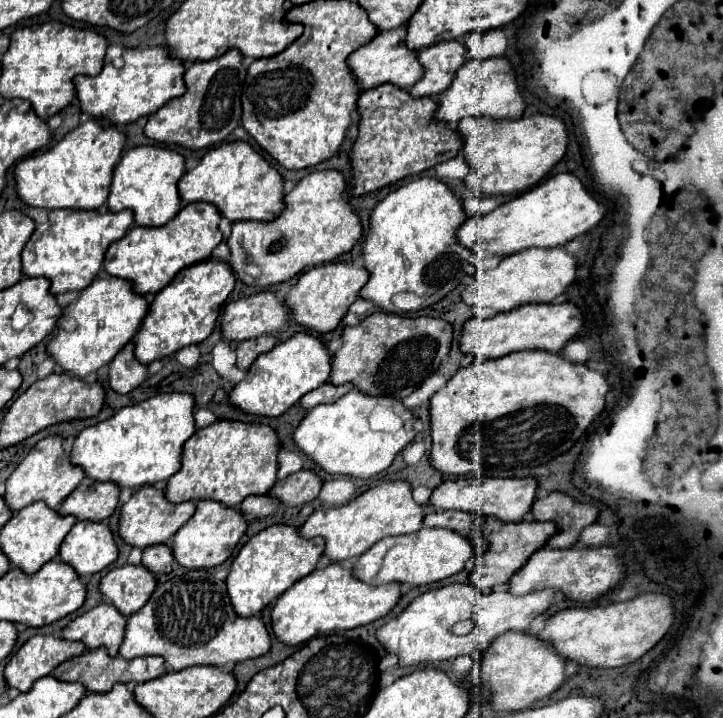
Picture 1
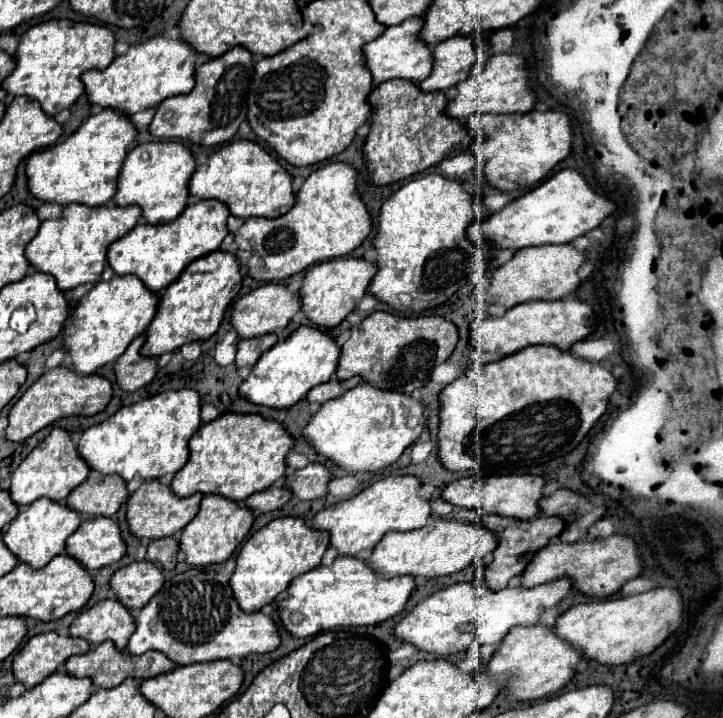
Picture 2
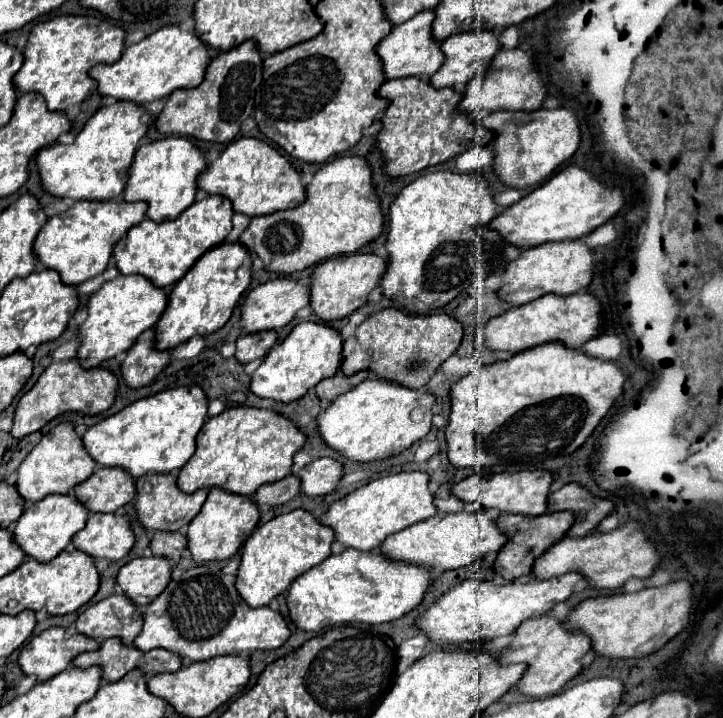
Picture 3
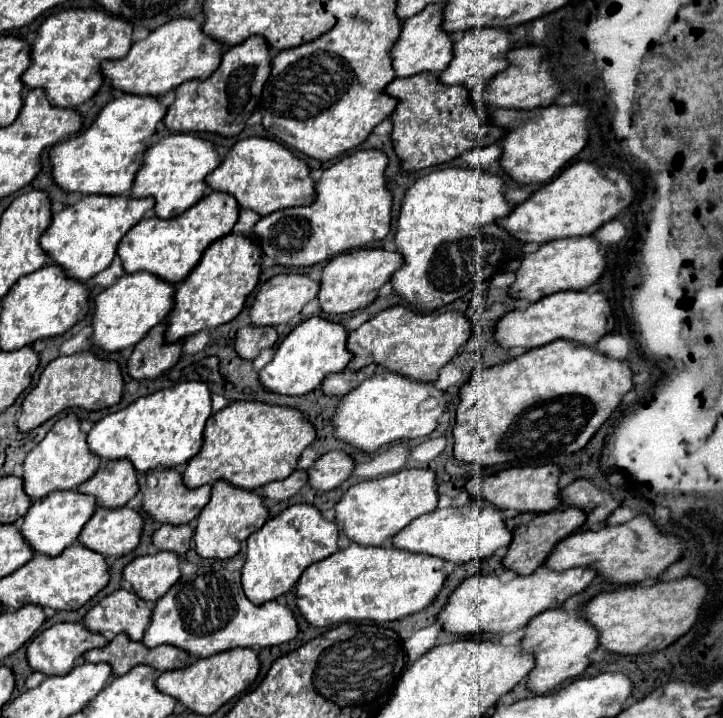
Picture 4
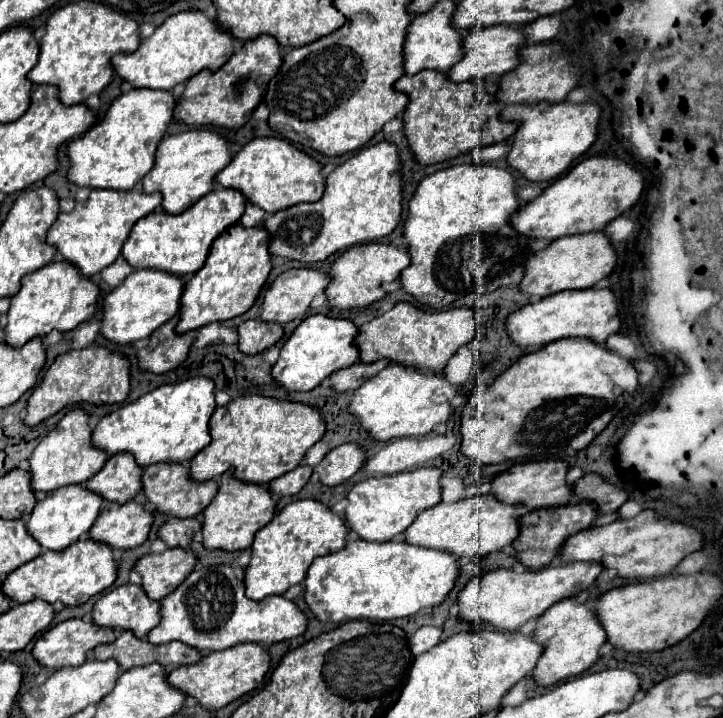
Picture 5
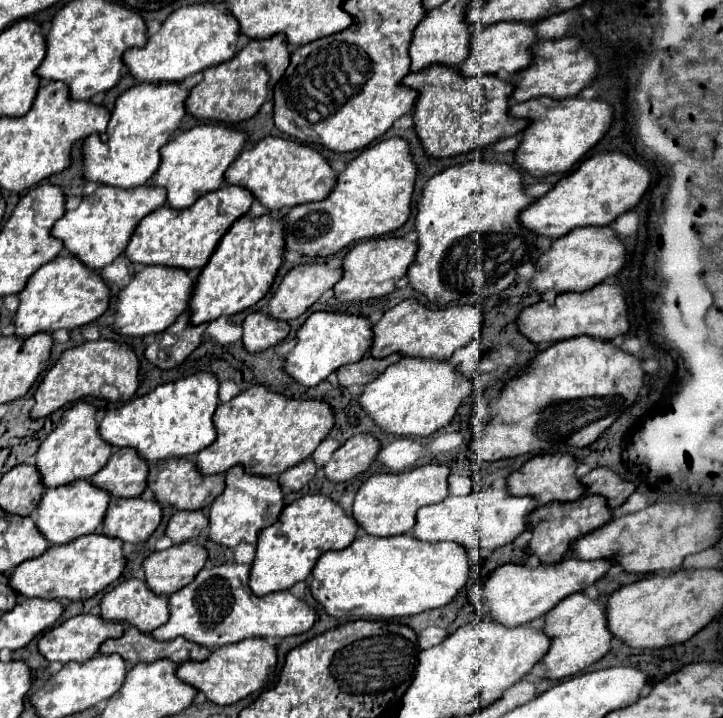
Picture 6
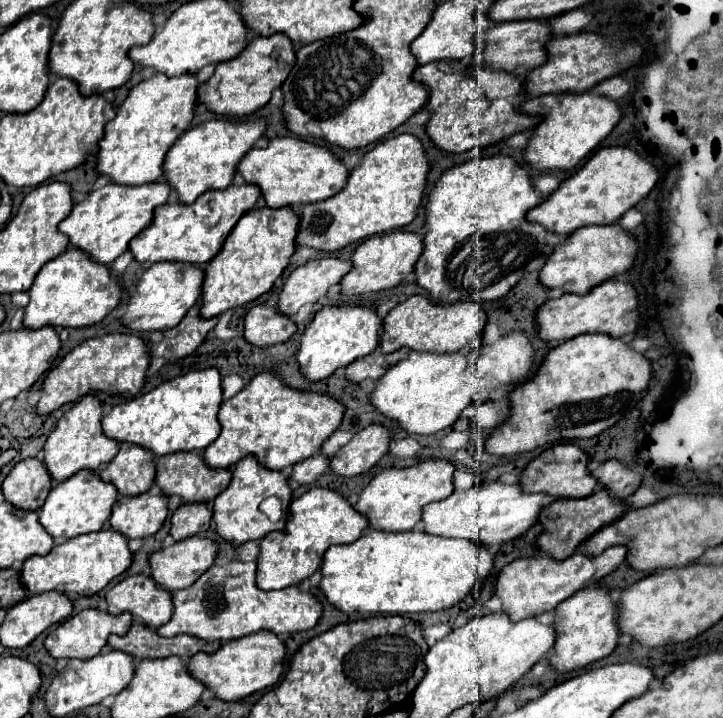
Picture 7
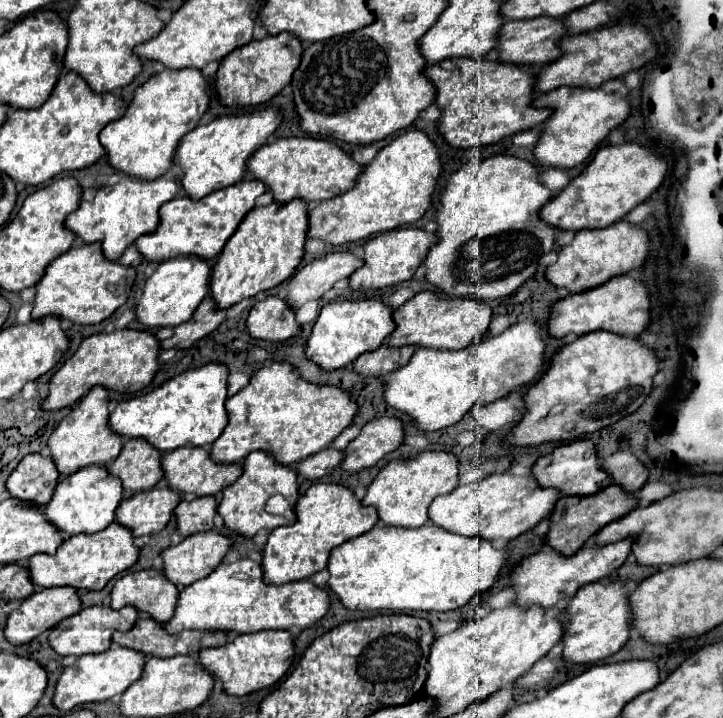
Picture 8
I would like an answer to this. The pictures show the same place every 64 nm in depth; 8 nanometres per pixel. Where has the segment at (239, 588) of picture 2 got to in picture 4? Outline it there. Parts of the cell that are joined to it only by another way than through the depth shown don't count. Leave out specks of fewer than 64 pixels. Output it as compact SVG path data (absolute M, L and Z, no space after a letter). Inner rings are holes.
M292 504L278 516L270 518L248 538L246 544L246 564L242 568L242 590L246 598L252 604L264 604L286 594L310 564L338 552L338 536L338 524L326 520L312 504Z

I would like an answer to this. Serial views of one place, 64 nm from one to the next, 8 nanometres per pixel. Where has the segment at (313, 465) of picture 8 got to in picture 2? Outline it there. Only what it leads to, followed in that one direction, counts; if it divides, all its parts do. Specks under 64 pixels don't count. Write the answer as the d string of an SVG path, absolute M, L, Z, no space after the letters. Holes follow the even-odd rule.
M276 484L276 486L270 486L268 490L260 490L260 492L252 494L250 498L244 500L244 504L252 510L270 512L270 510L284 506L290 498L292 498L292 490L286 488L284 484Z

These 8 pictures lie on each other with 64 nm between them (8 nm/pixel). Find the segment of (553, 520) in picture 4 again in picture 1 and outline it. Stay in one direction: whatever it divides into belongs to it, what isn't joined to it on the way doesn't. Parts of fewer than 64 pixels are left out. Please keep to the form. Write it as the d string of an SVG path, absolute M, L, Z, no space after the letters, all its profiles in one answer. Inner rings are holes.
M454 510L426 514L424 526L454 528L454 530L460 530L460 532L468 530L470 534L474 532L474 536L476 536L476 528L480 530L482 540L488 540L490 546L488 546L488 550L483 551L480 544L475 541L475 567L474 572L470 573L470 583L476 584L476 588L478 588L480 592L486 592L486 594L492 592L492 588L498 586L498 584L508 584L508 580L528 562L528 558L530 558L540 546L546 546L548 538L550 538L552 534L556 534L556 524L552 524L552 522L538 522L538 520L502 522L502 520L492 518L492 516L476 516L476 514L472 514L472 516L470 516L470 522L464 524L460 512L454 512ZM452 514L456 514L456 516L452 518Z

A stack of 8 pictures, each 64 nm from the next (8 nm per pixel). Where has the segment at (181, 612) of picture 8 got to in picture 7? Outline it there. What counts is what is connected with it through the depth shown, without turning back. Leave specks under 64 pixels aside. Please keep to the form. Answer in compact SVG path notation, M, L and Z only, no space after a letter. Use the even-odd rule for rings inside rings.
M232 560L228 566L212 566L190 588L174 592L172 620L158 628L160 636L192 634L204 640L234 640L258 630L270 630L274 634L310 630L322 616L322 602L312 594L300 590L300 586L288 586L284 590L260 590L256 584L256 562Z

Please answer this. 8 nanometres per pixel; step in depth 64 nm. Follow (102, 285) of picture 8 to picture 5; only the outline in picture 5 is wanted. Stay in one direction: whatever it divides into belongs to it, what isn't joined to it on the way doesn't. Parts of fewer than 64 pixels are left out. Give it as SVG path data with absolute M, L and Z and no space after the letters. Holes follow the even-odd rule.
M56 260L44 268L22 278L22 288L12 296L12 306L8 310L6 324L6 342L10 346L24 346L36 336L46 336L52 330L74 330L82 322L96 316L100 308L100 288L88 276L80 274L76 264L68 260Z

